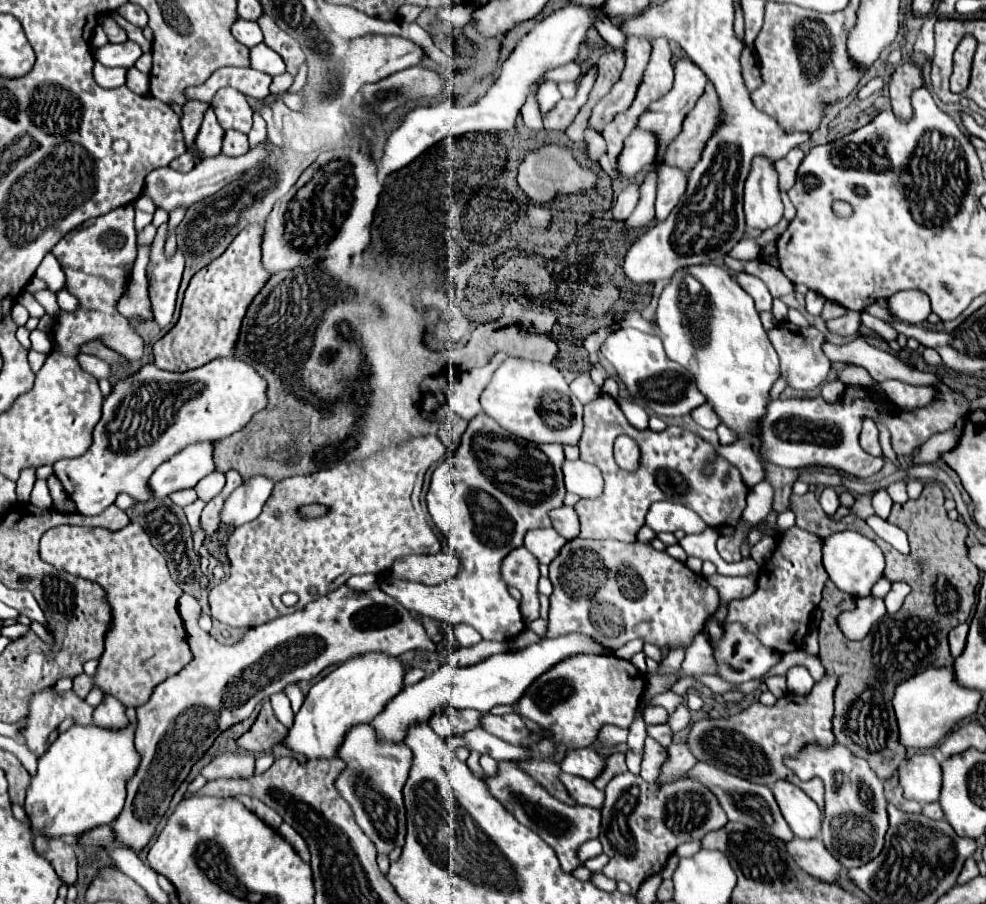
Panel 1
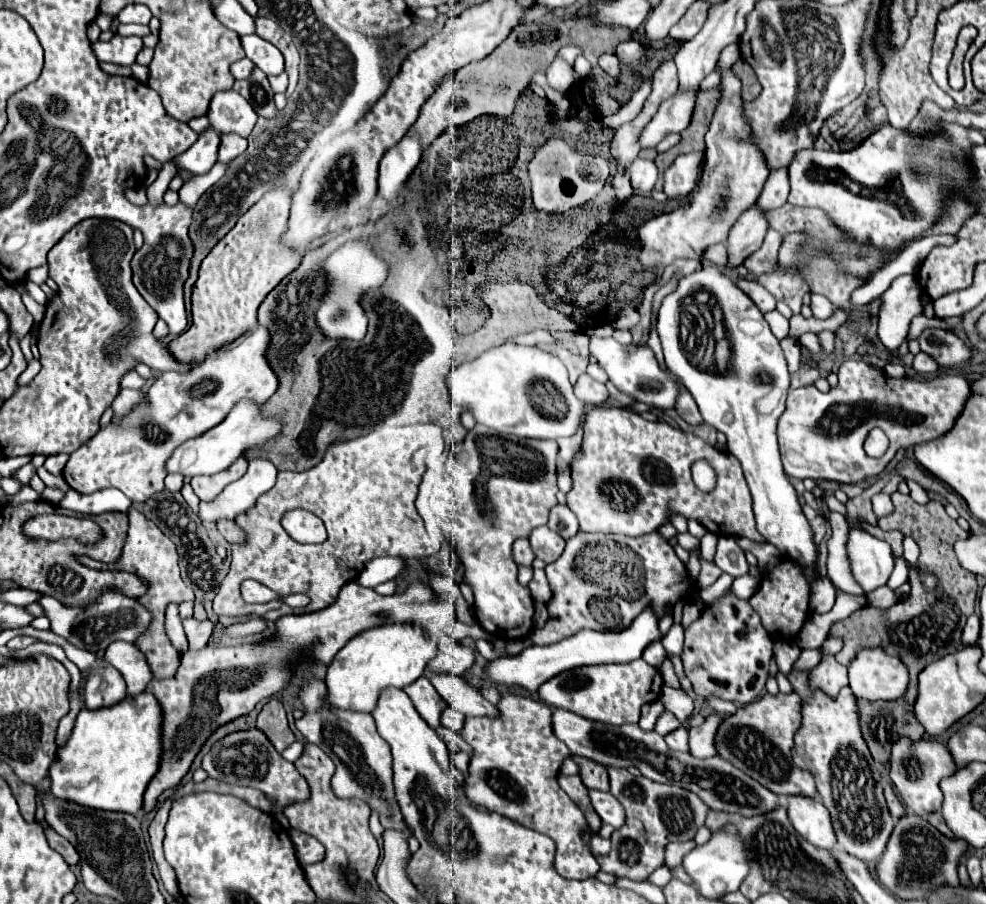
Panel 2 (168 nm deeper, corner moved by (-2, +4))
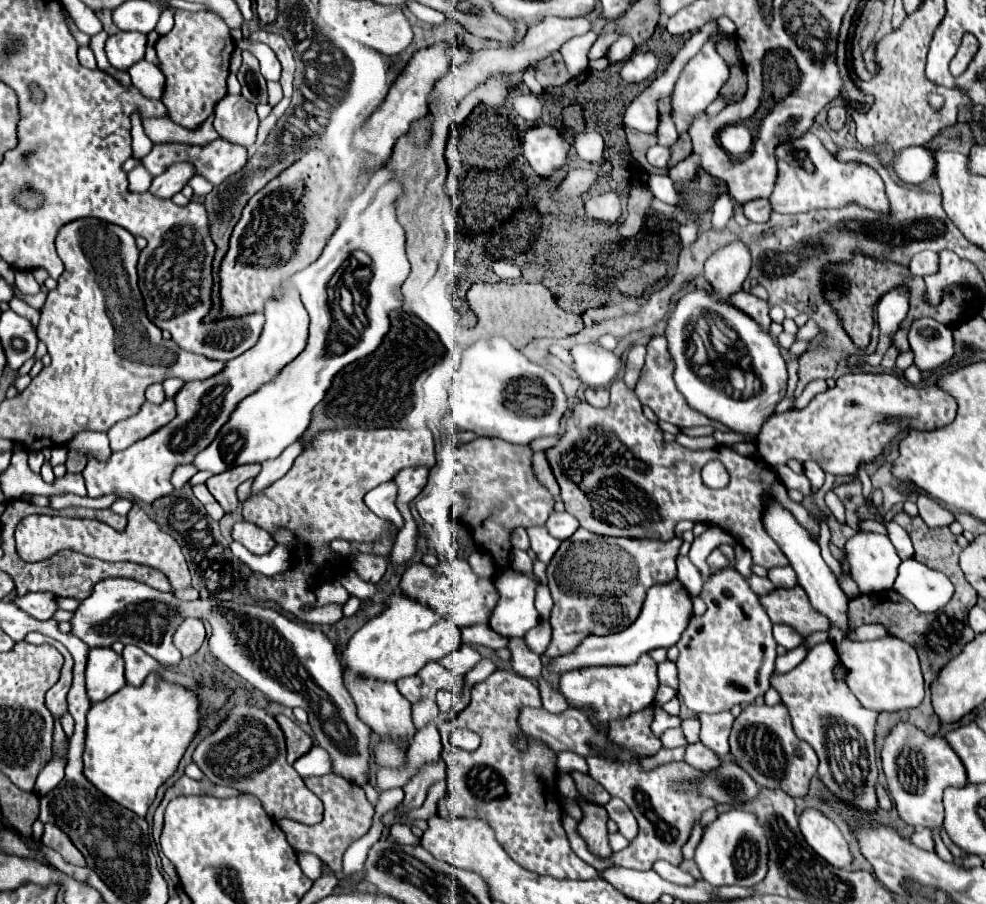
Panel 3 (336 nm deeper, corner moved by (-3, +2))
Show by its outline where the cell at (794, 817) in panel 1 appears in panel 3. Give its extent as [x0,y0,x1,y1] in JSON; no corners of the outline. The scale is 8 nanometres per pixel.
[800,808,852,868]

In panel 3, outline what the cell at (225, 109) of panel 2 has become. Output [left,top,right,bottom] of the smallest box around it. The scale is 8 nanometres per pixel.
[214,96,258,148]

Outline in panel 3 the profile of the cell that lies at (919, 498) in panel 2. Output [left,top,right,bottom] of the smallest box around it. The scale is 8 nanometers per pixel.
[918,494,956,528]

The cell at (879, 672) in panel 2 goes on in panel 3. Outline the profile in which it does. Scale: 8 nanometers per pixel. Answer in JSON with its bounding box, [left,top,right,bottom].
[838,636,924,712]

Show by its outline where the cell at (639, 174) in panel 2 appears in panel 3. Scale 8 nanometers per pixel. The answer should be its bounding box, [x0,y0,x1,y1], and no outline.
[648,144,672,168]

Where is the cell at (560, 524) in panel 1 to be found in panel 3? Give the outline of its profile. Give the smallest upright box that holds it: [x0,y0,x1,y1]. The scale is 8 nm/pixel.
[546,512,578,540]

